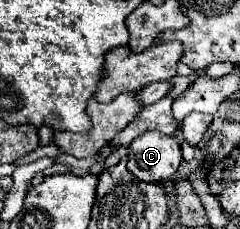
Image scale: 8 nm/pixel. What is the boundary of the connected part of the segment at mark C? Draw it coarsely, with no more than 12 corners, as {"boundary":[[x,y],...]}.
{"boundary":[[149,132],[129,146],[129,172],[143,182],[169,180],[181,148]]}

